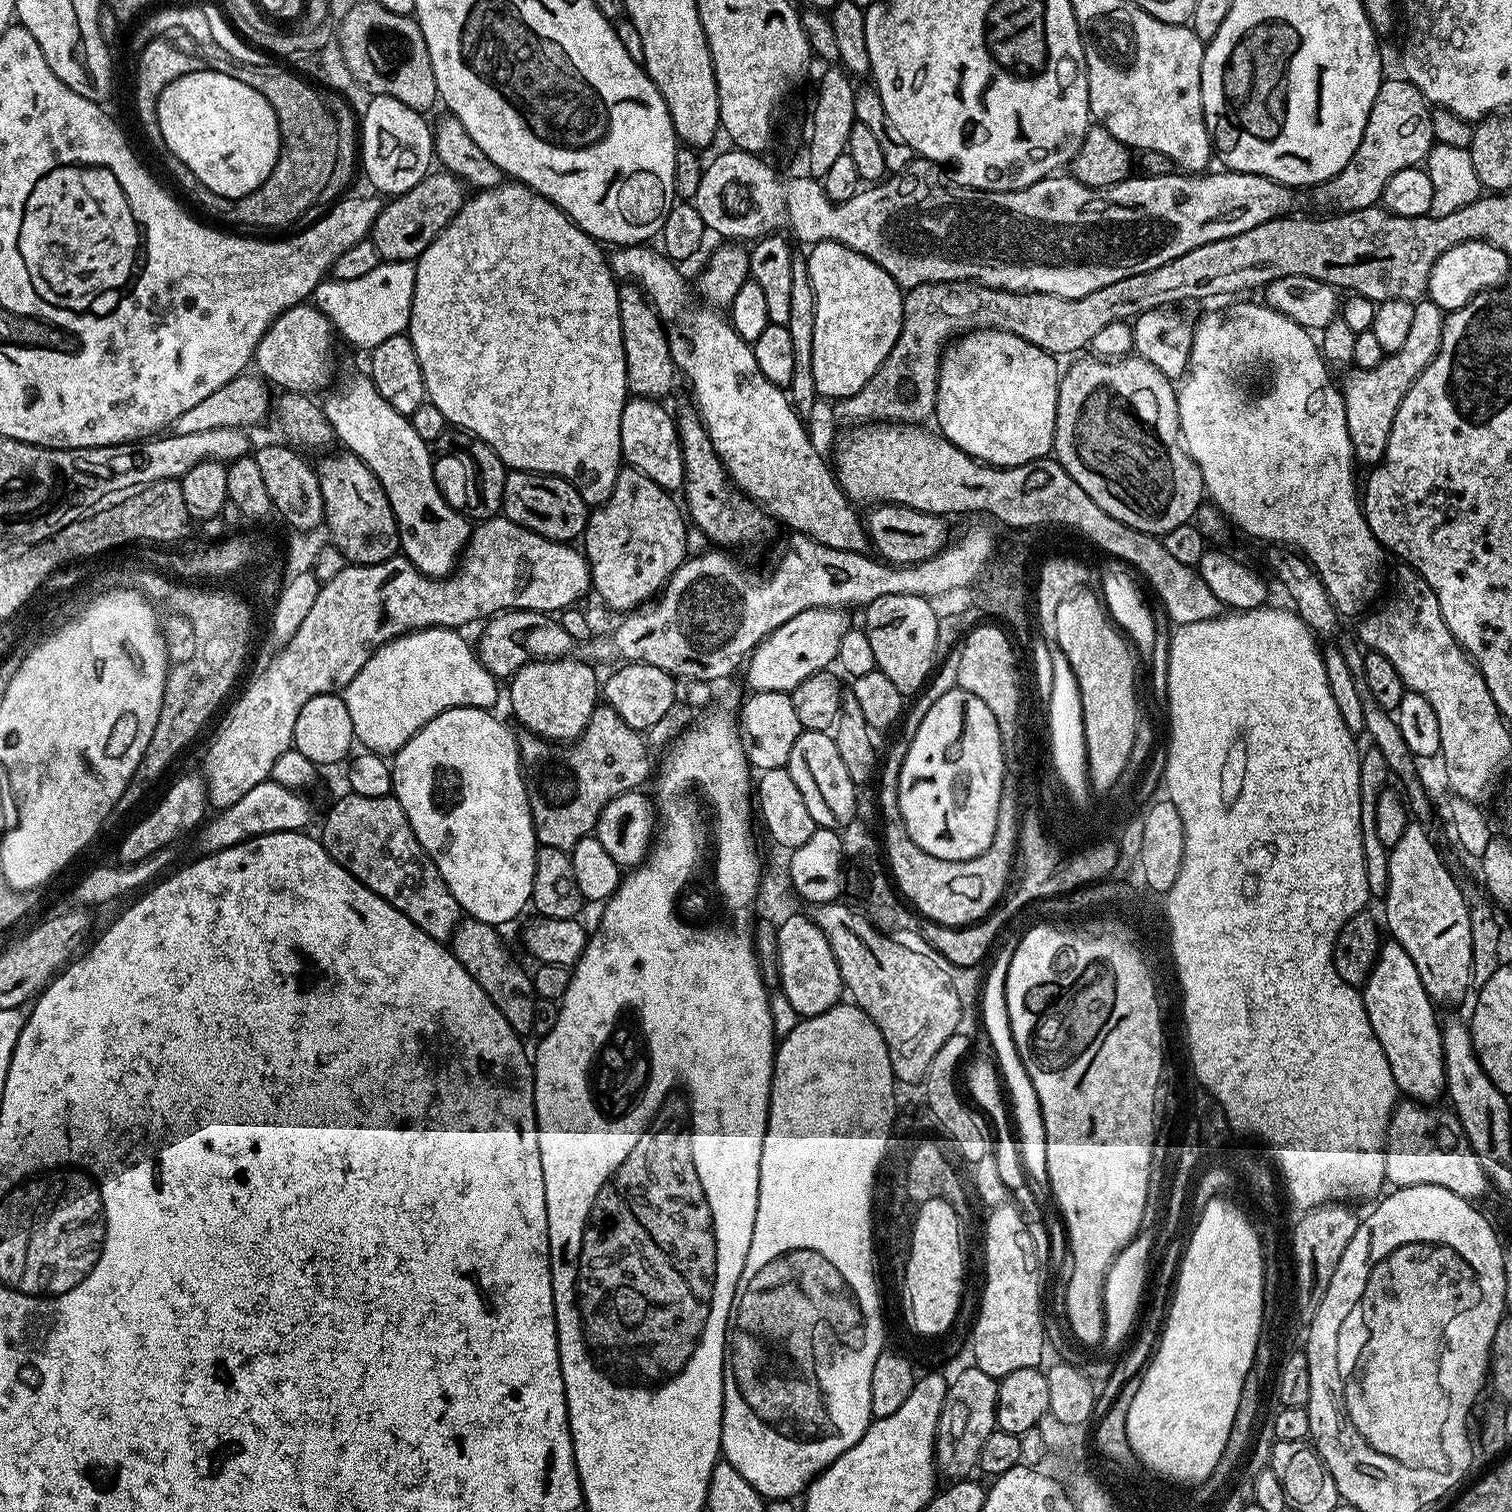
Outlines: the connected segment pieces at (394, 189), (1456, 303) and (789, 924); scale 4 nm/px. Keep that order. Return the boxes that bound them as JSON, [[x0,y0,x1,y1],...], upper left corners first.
[[358,96,434,198],[1427,240,1510,313],[777,914,846,1018]]

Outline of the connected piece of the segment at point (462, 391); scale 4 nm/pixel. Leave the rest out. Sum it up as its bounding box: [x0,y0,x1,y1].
[406,182,630,506]

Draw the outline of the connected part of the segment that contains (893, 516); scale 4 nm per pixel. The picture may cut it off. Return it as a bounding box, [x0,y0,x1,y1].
[866,504,949,566]

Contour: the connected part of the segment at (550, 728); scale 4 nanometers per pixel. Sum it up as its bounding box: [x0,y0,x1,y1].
[506,658,598,742]

